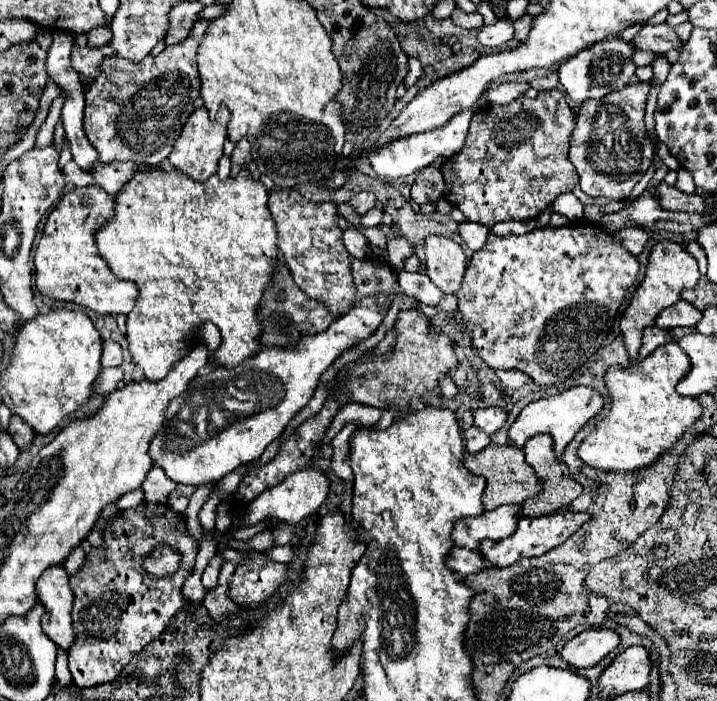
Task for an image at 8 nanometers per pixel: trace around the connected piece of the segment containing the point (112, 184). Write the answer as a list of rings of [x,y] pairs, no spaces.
[[[124,161],[124,163],[110,163],[110,165],[104,165],[100,163],[98,169],[94,169],[94,173],[90,173],[90,177],[94,179],[96,185],[100,185],[102,189],[106,189],[110,195],[118,195],[120,189],[138,173],[138,171],[150,171],[152,167],[148,165],[138,165],[138,163],[132,163],[132,161]]]

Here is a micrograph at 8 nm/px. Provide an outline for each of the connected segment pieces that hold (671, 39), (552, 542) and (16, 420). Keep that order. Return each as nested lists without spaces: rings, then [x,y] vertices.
[[[644,25],[632,39],[636,49],[652,51],[656,55],[666,55],[670,49],[682,49],[682,41],[676,31],[668,25]]]
[[[560,511],[554,515],[544,515],[544,517],[522,517],[518,523],[518,529],[502,539],[502,541],[482,541],[478,547],[486,561],[494,567],[508,567],[524,557],[540,557],[546,551],[562,545],[570,535],[574,535],[586,521],[590,519],[590,513],[576,513],[576,511]]]
[[[14,415],[10,417],[8,433],[12,435],[12,439],[14,439],[14,443],[18,445],[18,449],[20,449],[20,451],[28,449],[28,447],[30,447],[30,443],[32,443],[32,439],[34,439],[34,431],[32,431],[26,423],[22,423],[22,419],[20,419],[20,417],[14,417]]]

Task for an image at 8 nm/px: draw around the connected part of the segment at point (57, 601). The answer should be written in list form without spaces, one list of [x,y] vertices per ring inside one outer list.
[[[62,567],[48,569],[38,579],[38,597],[44,605],[42,629],[56,643],[56,647],[68,651],[76,639],[72,627],[72,601],[74,593],[68,585],[68,575]]]

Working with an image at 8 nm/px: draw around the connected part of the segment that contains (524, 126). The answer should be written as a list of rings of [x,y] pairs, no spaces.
[[[558,89],[542,91],[538,99],[520,97],[506,107],[488,103],[472,117],[464,147],[448,159],[450,171],[442,171],[446,181],[444,199],[450,205],[458,207],[468,217],[468,221],[482,223],[486,227],[492,227],[500,221],[536,219],[552,205],[558,195],[572,191],[572,187],[578,183],[576,169],[568,159],[570,135],[574,131],[574,125],[574,111]]]

